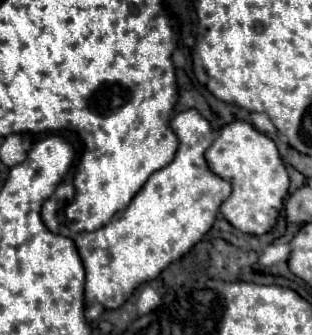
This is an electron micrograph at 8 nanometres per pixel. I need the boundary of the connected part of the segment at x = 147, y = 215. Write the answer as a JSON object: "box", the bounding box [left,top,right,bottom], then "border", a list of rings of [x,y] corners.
{"box":[41,108,231,308],"border":[[[191,108],[179,112],[171,120],[171,128],[179,136],[179,150],[173,162],[151,174],[147,184],[137,192],[125,210],[115,214],[111,224],[89,234],[75,234],[59,222],[59,208],[63,208],[65,200],[49,198],[43,204],[41,214],[45,226],[55,234],[73,238],[79,248],[79,256],[87,272],[87,304],[97,300],[105,308],[121,306],[137,286],[155,280],[165,266],[187,254],[209,232],[217,218],[219,206],[231,194],[231,184],[213,174],[205,160],[205,150],[215,138],[211,124],[195,108]]]}

